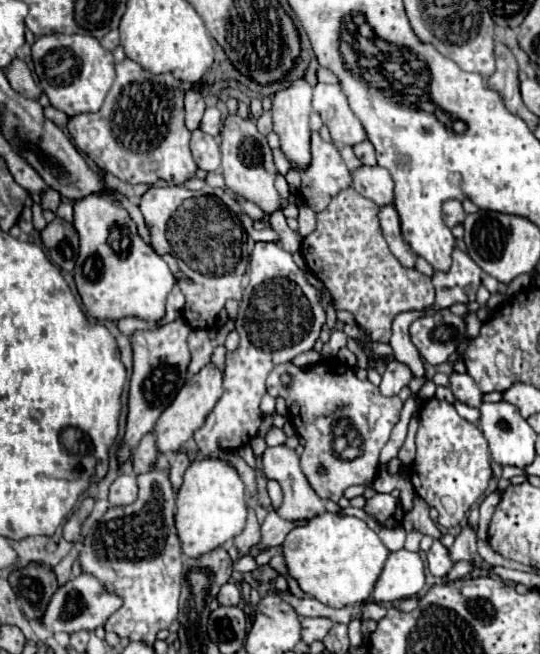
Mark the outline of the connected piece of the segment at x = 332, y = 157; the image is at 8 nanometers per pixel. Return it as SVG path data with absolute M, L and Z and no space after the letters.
M319 133L311 135L311 163L301 169L299 197L317 213L323 211L329 201L351 185L351 173L345 167L337 147L325 143Z

